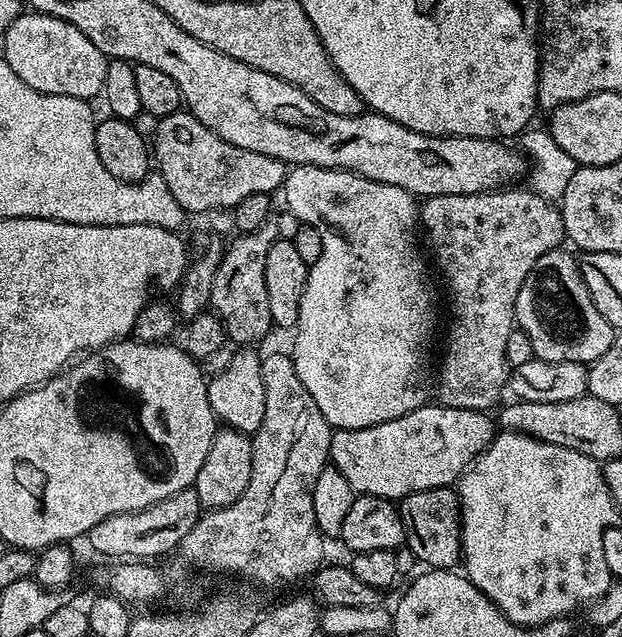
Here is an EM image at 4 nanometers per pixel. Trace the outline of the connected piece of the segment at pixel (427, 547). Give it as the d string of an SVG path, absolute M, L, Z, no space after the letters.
M454 487L430 488L403 497L397 504L405 526L405 544L416 555L418 563L432 568L454 569L461 560L461 521L459 497Z

